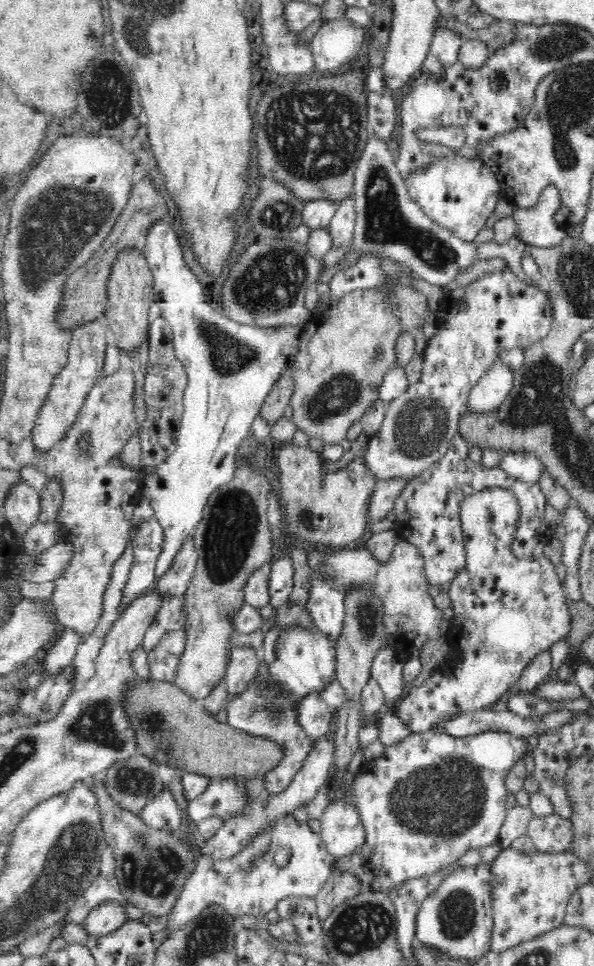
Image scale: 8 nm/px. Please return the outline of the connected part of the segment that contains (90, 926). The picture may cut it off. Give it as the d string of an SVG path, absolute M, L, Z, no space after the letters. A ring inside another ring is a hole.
M109 899L93 907L83 921L89 937L102 937L118 929L127 920L127 915L118 899Z

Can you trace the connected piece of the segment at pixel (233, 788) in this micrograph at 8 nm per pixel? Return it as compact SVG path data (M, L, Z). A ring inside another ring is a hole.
M211 779L208 788L194 800L186 801L184 817L192 824L217 814L224 819L242 810L249 801L243 796L242 781L234 779Z

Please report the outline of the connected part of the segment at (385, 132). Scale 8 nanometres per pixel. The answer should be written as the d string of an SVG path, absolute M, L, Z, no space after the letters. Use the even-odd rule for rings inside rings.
M368 91L365 97L369 126L374 127L375 134L389 141L396 126L396 100L387 92Z

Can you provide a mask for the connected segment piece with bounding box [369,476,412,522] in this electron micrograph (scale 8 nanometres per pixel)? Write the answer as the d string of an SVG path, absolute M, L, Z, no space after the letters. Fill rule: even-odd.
M394 476L394 478L382 478L376 482L374 496L370 500L369 517L371 522L382 519L395 507L396 500L402 496L404 488L408 488L412 478L407 476Z

